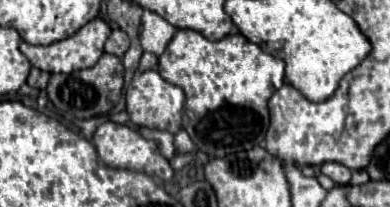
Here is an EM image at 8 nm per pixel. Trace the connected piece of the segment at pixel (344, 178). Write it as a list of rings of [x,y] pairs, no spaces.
[[[326,162],[322,166],[322,174],[330,176],[338,184],[348,184],[350,182],[350,176],[352,176],[352,170],[346,168],[344,164],[338,164],[338,162]]]

